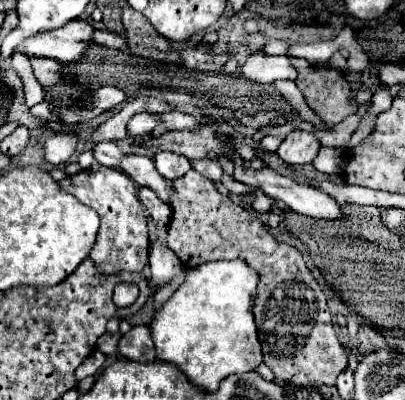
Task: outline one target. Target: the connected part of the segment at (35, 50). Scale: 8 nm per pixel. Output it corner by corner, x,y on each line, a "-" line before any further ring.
72,20
68,24
64,24
64,28
56,28
56,30
48,30
48,32
40,32
36,36
26,38
22,44
18,44
16,50
22,50
26,56
48,56
48,58
56,58
62,62
76,62
82,58
82,54
86,52
86,48
94,42
94,26
88,24
86,20

